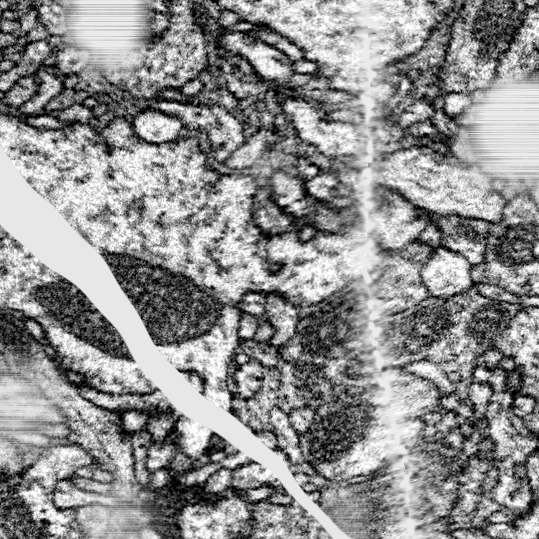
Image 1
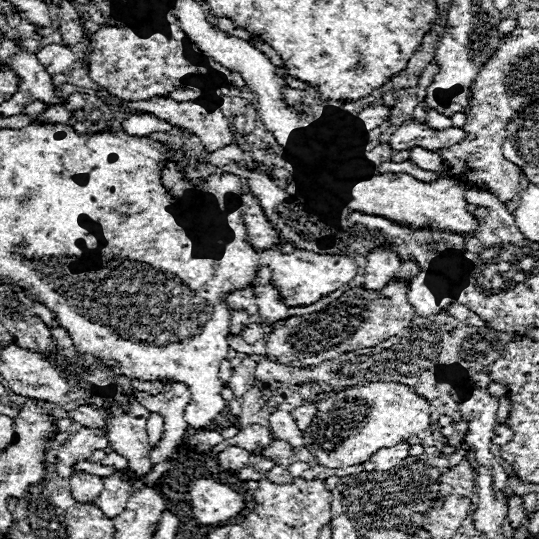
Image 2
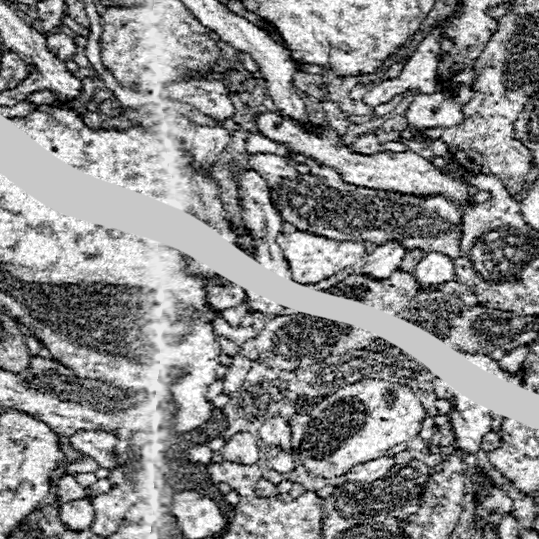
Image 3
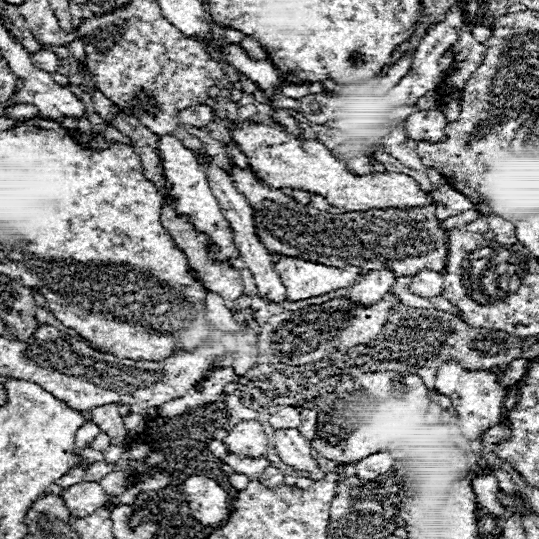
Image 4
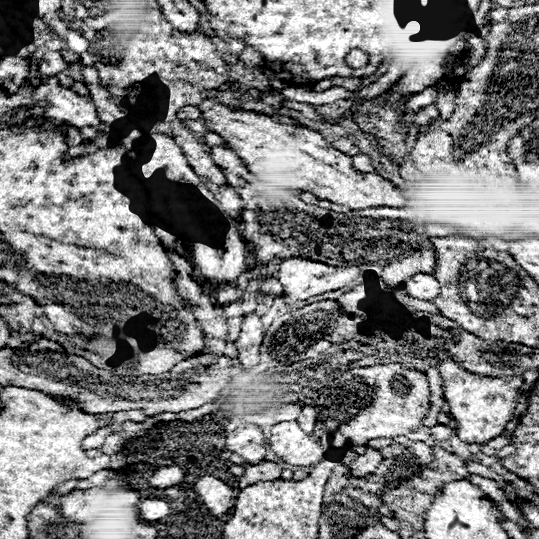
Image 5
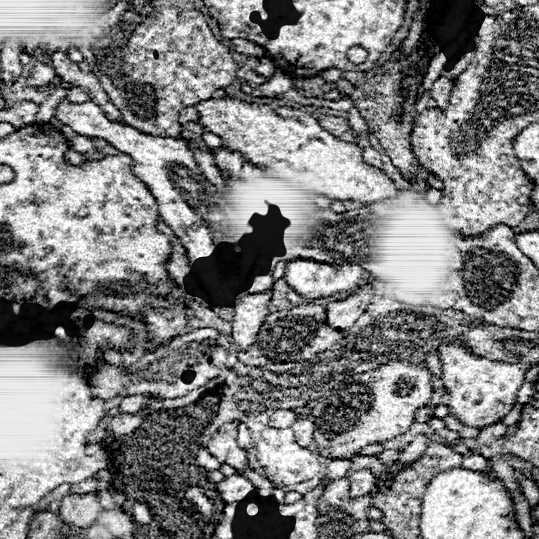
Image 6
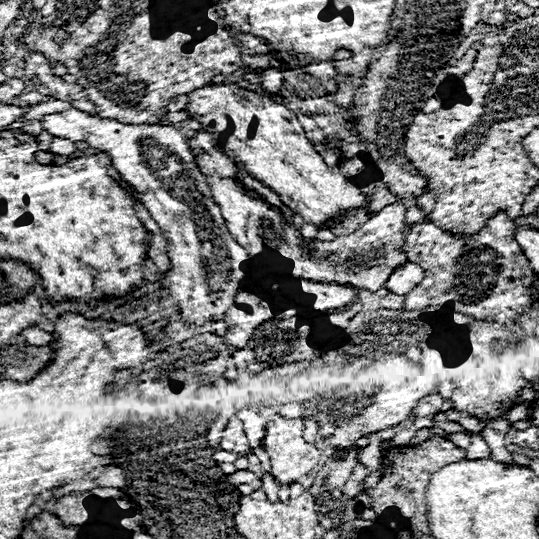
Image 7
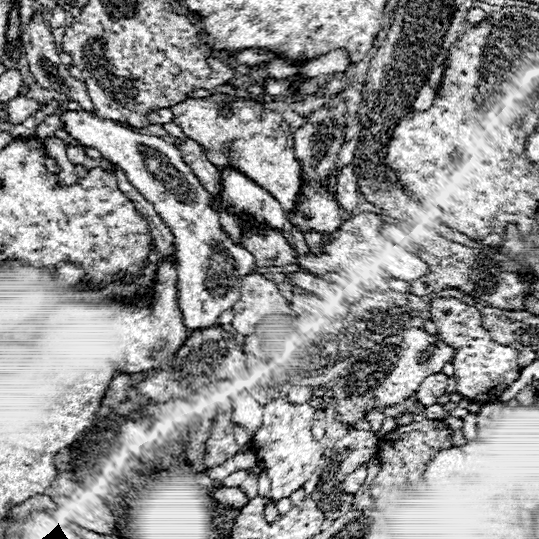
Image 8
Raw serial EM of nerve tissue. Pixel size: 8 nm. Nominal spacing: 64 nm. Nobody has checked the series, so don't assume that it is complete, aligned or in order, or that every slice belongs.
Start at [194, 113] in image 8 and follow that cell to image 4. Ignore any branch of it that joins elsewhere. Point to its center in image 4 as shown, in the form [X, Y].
[283, 162]

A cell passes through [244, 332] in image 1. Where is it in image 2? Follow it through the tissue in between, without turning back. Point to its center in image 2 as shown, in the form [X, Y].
[240, 321]

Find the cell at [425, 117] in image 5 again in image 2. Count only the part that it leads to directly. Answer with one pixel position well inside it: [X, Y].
[412, 134]

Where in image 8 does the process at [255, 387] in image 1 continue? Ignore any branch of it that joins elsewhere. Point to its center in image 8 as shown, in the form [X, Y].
[259, 296]

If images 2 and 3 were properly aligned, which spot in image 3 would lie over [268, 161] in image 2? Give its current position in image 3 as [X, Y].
[277, 139]

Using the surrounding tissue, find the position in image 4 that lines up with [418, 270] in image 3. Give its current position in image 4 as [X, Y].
[411, 288]

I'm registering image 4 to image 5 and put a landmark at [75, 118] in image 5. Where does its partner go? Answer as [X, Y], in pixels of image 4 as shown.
[73, 118]

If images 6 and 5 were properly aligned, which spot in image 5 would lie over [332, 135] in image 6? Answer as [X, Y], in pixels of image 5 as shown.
[324, 139]

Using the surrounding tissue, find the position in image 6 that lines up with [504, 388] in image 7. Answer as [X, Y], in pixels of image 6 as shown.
[503, 391]

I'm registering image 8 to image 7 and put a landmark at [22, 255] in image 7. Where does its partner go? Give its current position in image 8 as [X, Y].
[32, 266]

